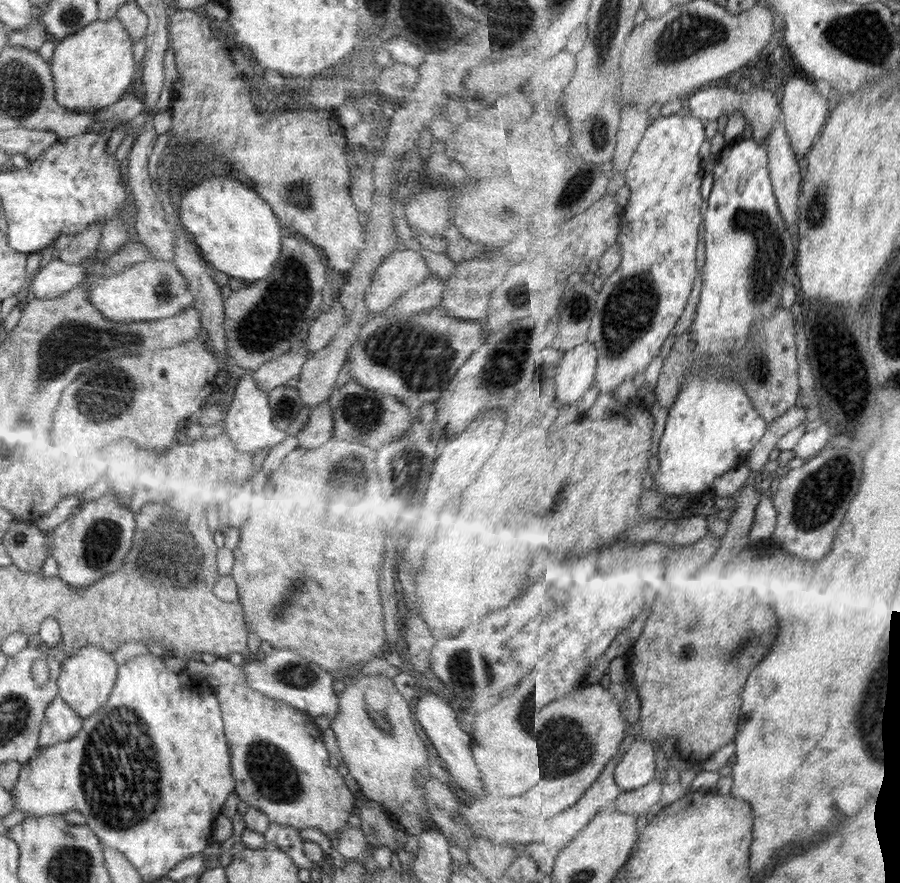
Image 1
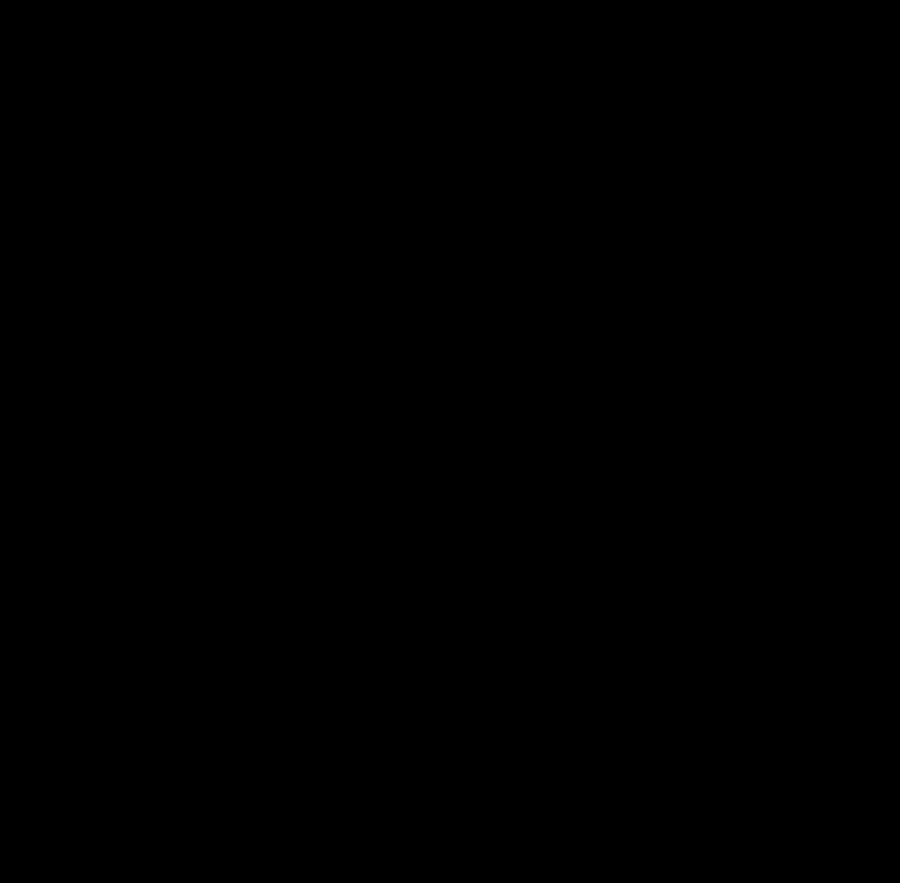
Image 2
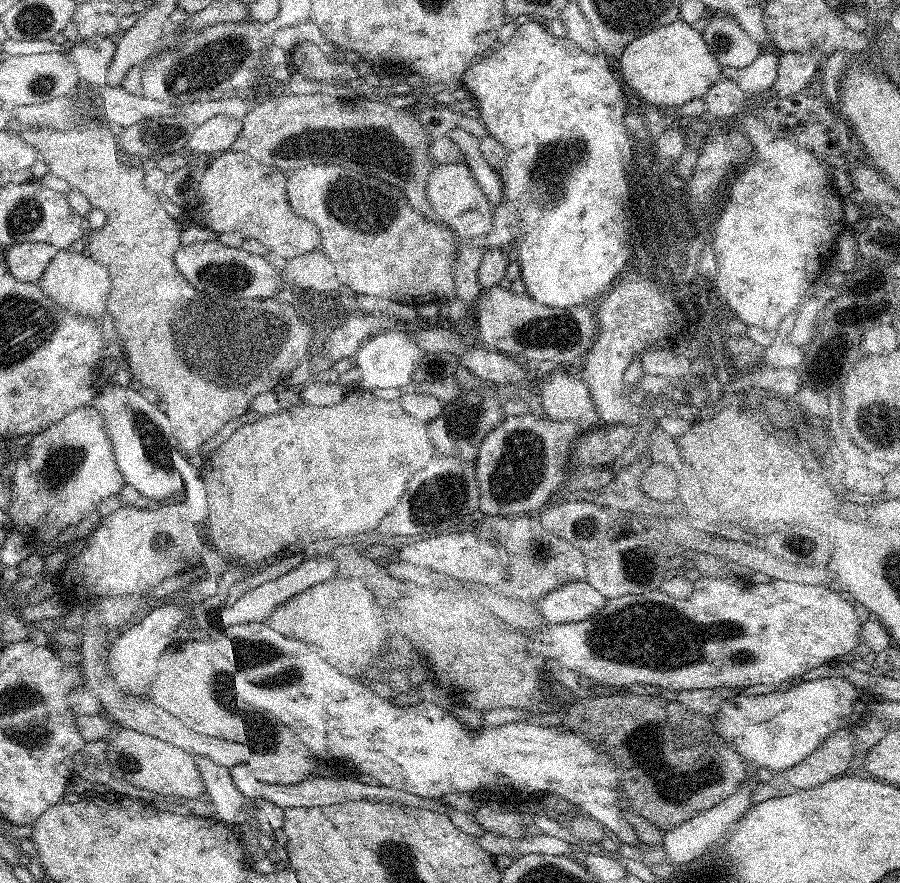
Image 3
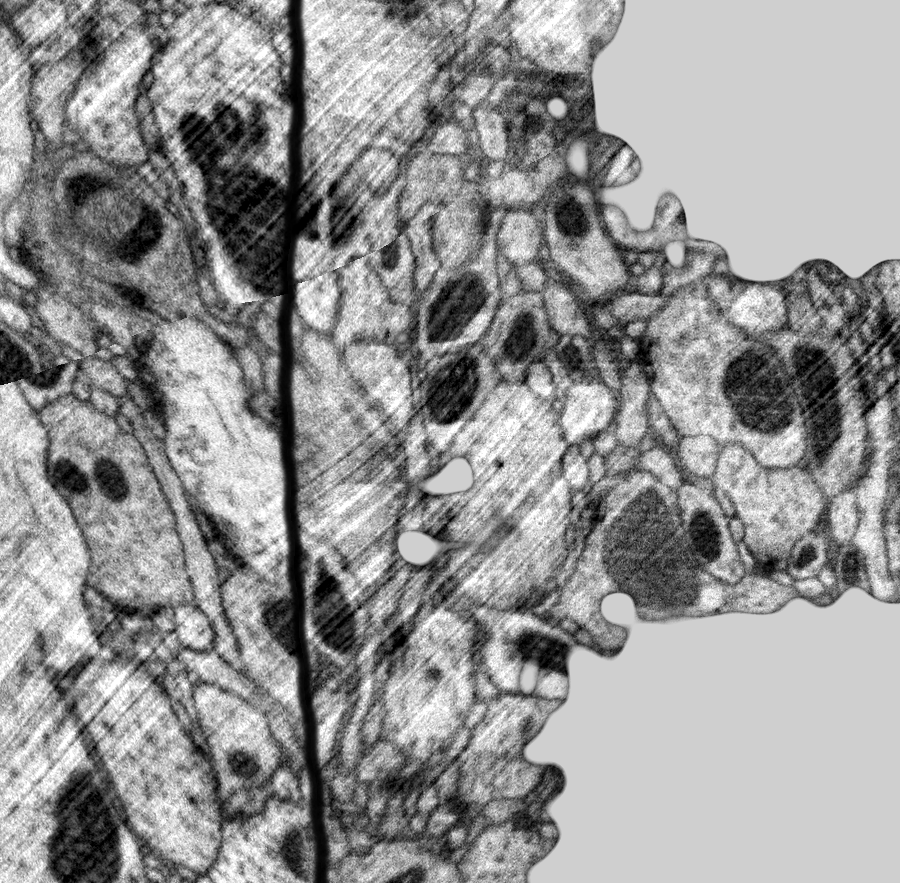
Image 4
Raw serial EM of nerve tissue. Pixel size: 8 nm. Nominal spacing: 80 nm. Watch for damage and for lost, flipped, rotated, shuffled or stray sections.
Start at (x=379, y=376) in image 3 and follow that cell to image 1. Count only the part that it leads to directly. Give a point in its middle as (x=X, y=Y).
(x=247, y=426)

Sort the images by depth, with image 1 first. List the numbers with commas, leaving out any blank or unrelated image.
1, 3, 4

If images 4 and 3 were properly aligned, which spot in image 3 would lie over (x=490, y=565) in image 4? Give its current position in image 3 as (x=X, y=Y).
(x=254, y=502)

